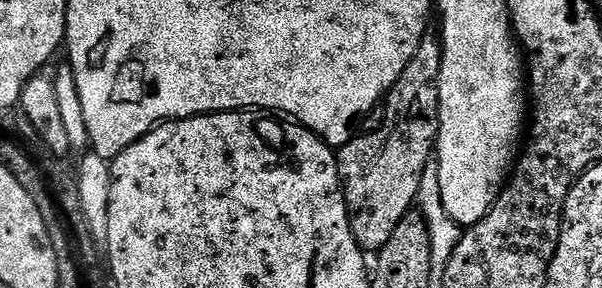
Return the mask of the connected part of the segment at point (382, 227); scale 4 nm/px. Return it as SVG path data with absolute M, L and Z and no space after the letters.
M434 35L424 36L417 54L405 66L398 82L391 87L385 97L387 117L376 132L368 136L356 135L337 152L339 178L343 189L343 200L347 204L347 217L353 238L359 243L364 253L375 254L393 238L393 230L397 230L397 222L405 218L405 214L416 207L421 186L421 174L425 174L425 166L433 159L439 139L439 75L441 74L441 58L443 46Z

